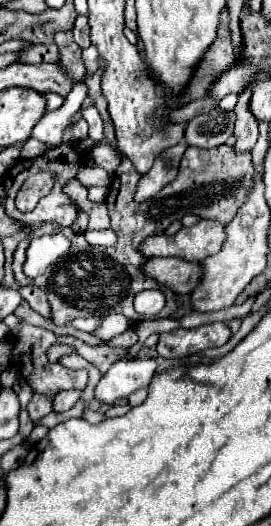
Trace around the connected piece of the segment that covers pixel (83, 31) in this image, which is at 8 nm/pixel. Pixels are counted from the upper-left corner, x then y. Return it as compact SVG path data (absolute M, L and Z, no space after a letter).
M77 16L75 20L75 30L77 30L77 36L79 36L79 46L81 48L87 48L91 44L89 40L89 22L87 22L87 16Z

